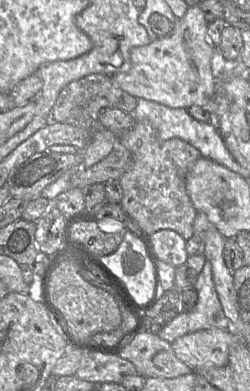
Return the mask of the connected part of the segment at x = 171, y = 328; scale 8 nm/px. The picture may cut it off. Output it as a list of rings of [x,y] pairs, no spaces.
[[[208,260],[197,277],[195,289],[198,293],[195,307],[189,312],[179,314],[165,325],[158,333],[161,339],[172,343],[183,335],[199,330],[231,330],[231,323],[223,312],[215,290],[212,267]]]

